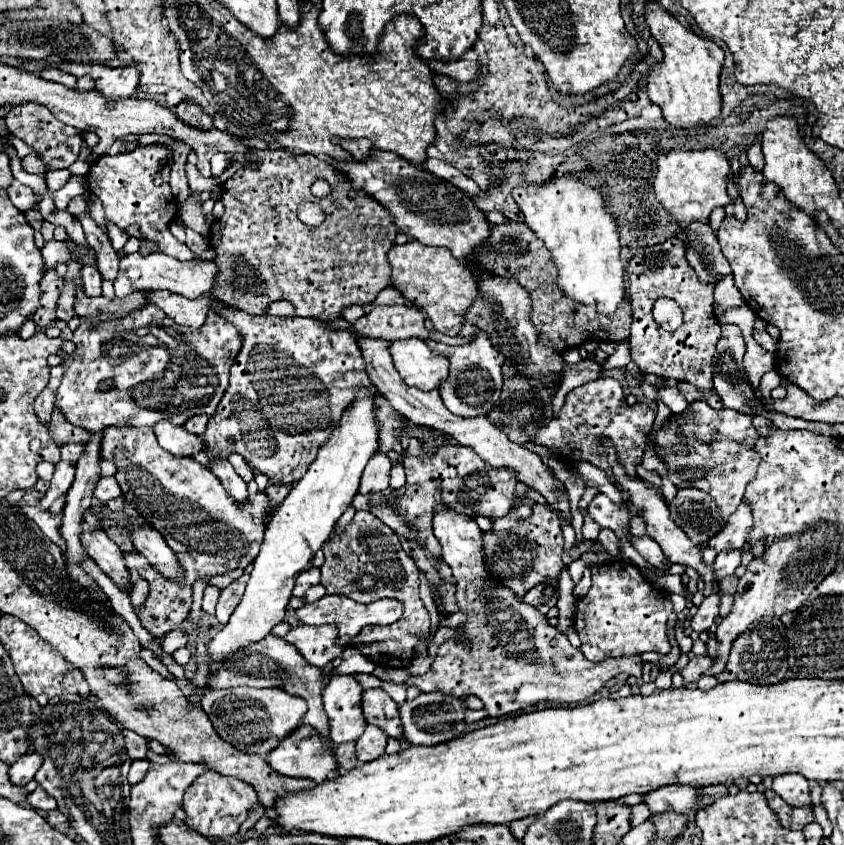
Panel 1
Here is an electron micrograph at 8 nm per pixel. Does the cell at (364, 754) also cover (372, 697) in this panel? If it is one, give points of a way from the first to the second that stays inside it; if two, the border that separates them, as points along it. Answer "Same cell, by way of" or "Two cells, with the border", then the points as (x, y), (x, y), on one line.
Two cells, with the border (367, 725), (372, 724), (378, 726), (381, 730), (383, 730), (385, 734), (387, 734), (388, 737)

